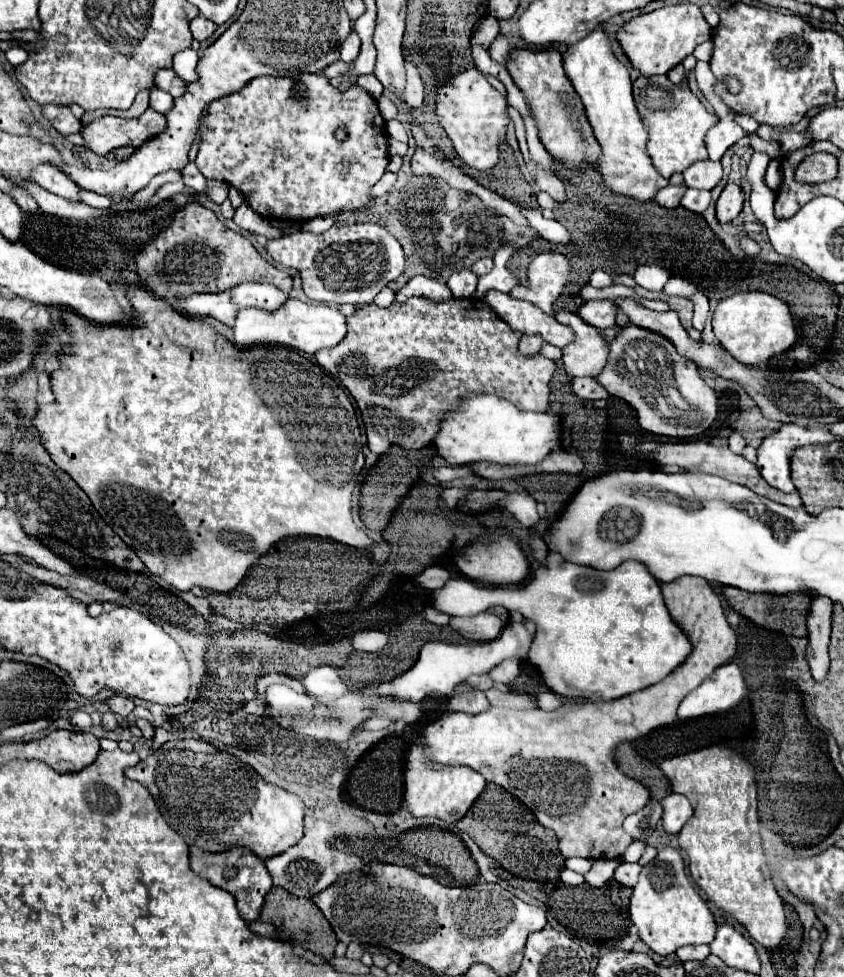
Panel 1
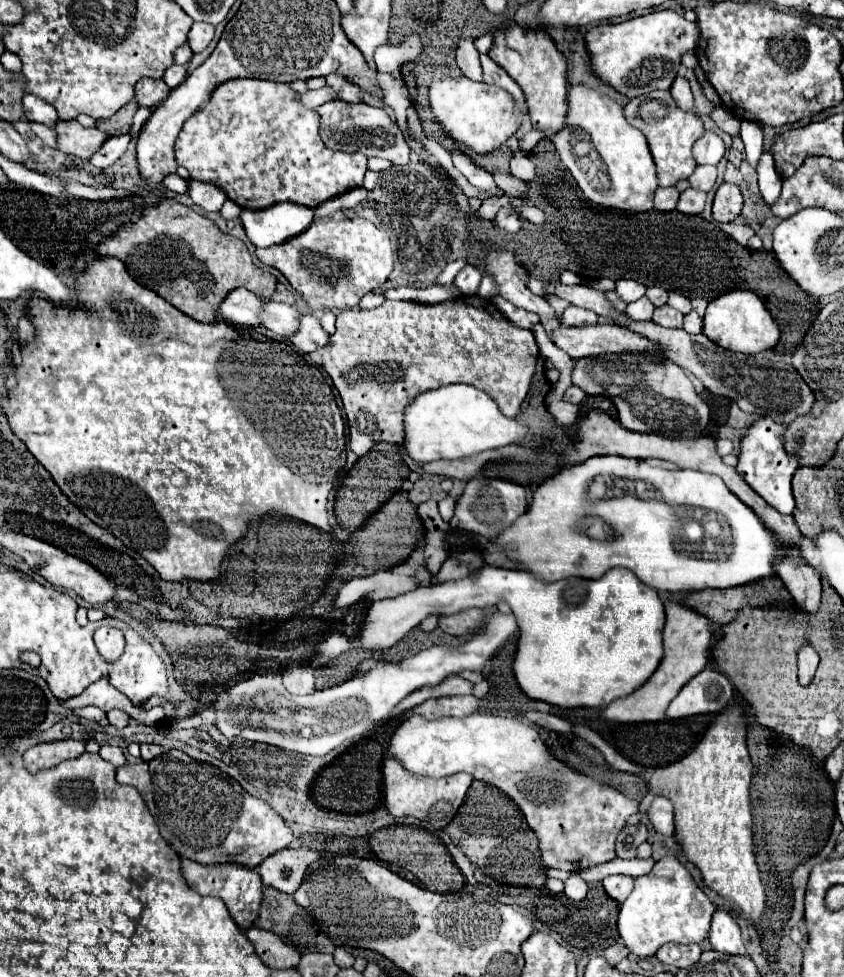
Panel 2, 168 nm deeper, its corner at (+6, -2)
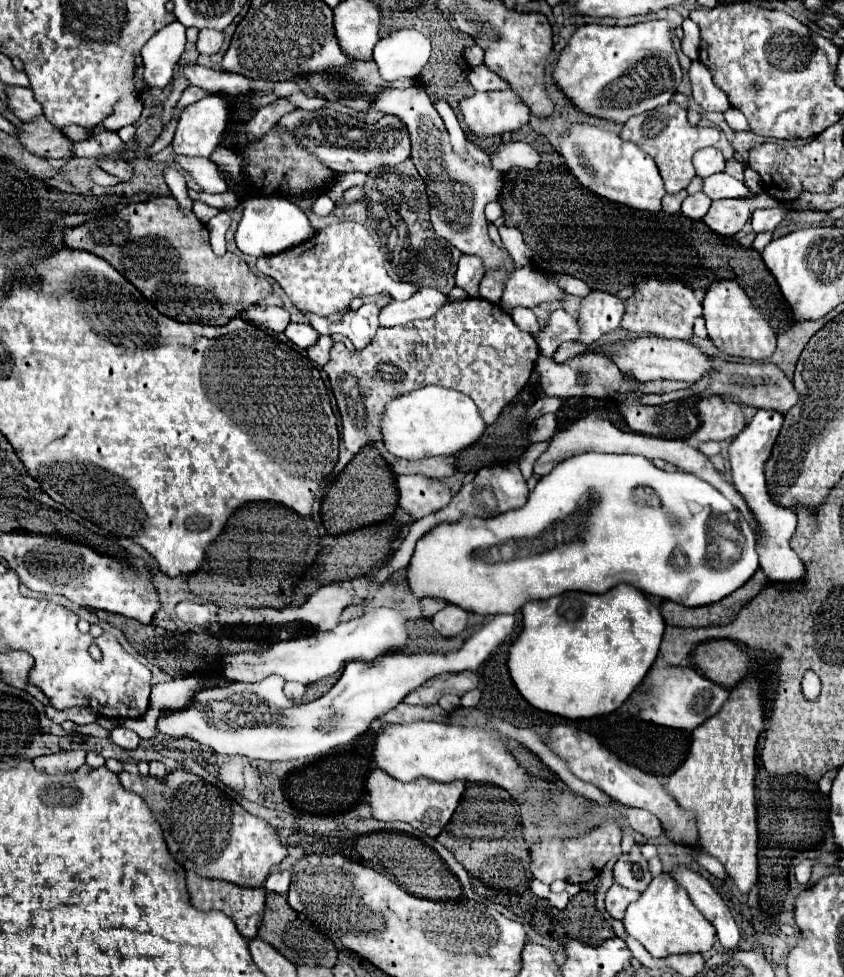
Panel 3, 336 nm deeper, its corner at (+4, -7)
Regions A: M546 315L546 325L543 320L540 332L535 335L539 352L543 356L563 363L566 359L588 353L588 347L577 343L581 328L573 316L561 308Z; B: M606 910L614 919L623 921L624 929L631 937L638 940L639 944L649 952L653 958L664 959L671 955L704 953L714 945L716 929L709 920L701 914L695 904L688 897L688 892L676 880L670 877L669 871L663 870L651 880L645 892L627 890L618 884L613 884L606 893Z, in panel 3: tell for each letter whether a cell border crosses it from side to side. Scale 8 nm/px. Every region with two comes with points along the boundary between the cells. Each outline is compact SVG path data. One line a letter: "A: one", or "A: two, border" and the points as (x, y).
A: two, border (576, 341), (565, 341), (551, 357)
B: two, border (640, 893), (627, 906), (622, 917), (623, 920)

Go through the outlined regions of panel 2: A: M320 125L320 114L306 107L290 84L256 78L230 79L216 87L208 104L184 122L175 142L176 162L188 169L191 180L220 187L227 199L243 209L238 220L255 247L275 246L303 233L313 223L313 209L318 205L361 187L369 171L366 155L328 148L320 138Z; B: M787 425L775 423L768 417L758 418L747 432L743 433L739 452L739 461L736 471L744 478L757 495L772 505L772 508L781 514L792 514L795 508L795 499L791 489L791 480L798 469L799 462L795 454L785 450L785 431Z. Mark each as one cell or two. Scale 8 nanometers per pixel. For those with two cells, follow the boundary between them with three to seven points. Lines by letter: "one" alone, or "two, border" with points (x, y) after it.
A: two, border (243, 209), (263, 209), (276, 202), (289, 201), (308, 206), (312, 210)
B: one

